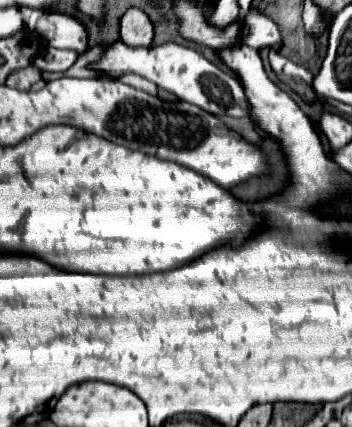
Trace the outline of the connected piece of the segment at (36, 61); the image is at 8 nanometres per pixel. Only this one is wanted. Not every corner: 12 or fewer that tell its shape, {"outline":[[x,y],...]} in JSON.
{"outline":[[42,46],[32,66],[64,72],[76,62],[76,50]]}

